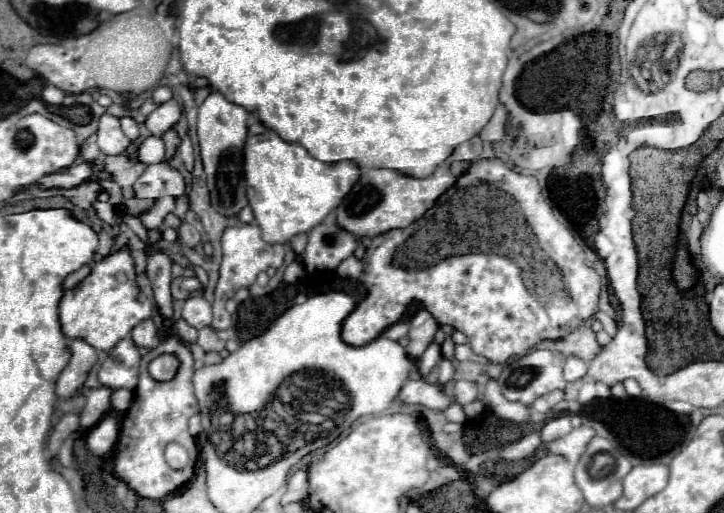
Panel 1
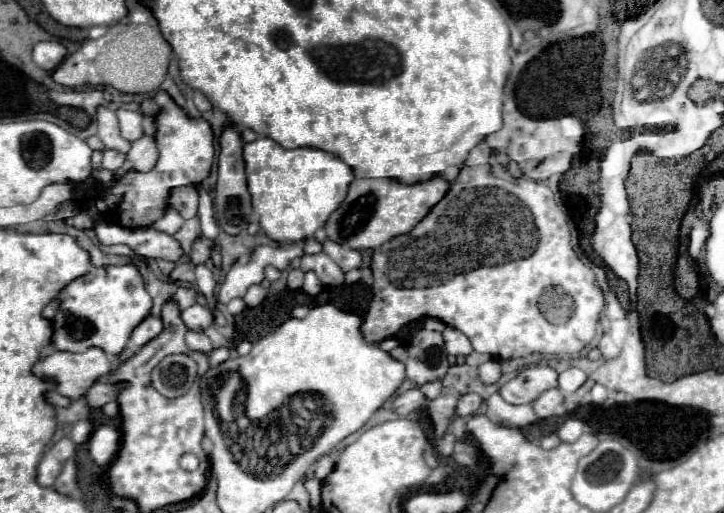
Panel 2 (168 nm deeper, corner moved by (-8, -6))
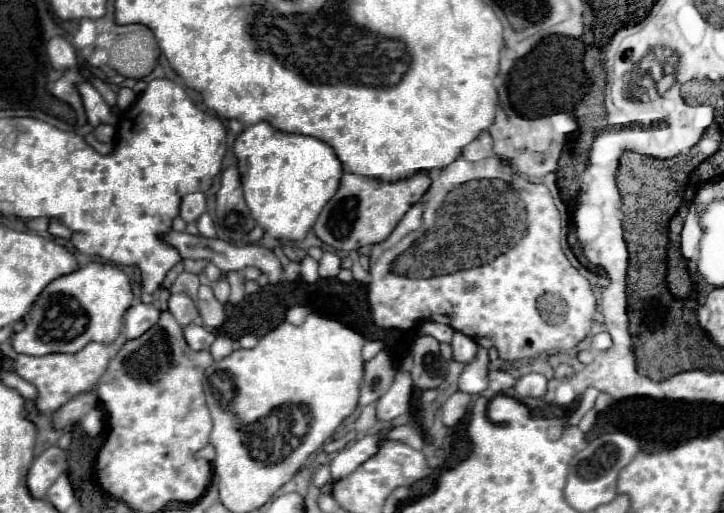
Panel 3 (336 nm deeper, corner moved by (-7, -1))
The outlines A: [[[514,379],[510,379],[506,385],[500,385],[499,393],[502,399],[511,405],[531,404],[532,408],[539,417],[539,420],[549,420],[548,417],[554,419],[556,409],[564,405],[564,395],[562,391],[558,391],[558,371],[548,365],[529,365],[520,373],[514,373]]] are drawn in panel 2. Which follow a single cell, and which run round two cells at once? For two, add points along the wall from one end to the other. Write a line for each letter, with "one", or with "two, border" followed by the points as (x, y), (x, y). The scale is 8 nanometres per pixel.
A: two, border (556, 389), (546, 390), (531, 404)

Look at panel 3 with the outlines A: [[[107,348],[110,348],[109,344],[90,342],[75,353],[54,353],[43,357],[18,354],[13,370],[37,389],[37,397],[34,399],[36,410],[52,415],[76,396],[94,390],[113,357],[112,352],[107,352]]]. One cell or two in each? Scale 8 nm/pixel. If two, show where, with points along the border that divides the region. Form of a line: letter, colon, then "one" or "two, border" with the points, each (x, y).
A: one

